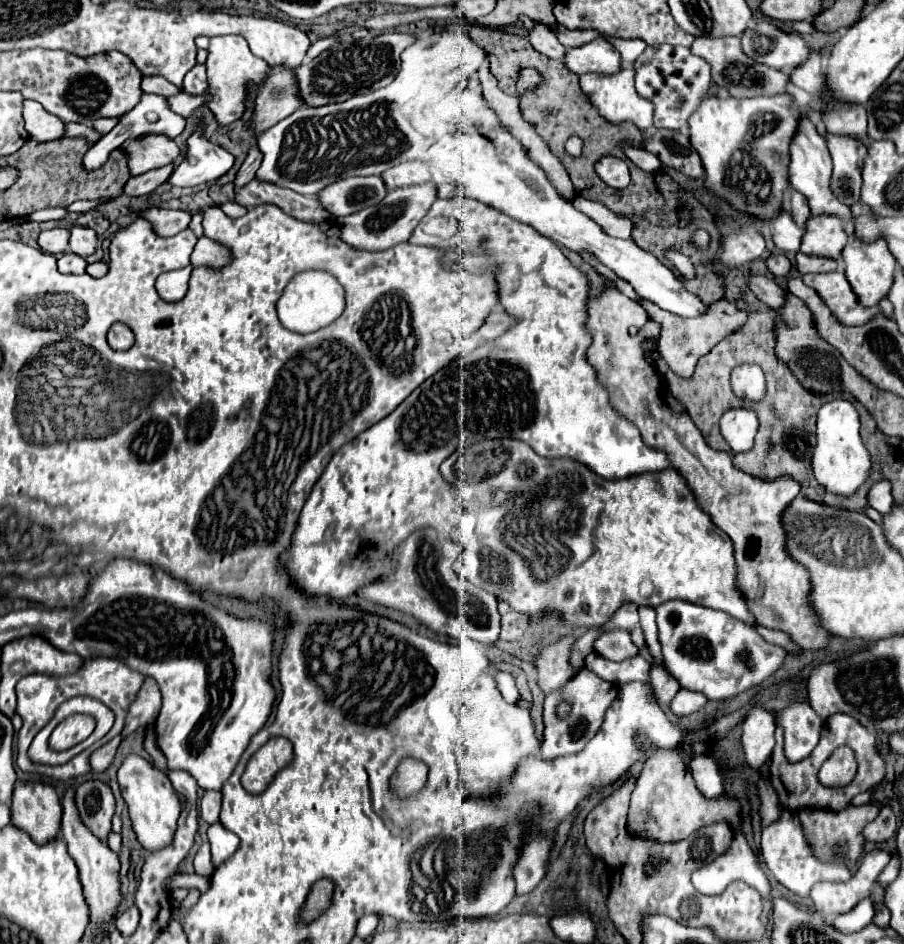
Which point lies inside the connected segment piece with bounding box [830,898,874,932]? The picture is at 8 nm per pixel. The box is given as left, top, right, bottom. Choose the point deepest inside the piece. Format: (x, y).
(861, 916)

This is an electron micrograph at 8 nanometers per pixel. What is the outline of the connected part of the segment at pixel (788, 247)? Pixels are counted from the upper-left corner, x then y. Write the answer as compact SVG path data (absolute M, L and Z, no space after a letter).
M788 206L780 208L780 220L772 222L772 238L774 244L782 252L798 252L804 234L804 228L796 226Z

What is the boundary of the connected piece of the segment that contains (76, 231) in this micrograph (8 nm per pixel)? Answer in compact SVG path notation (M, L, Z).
M74 226L70 236L70 250L82 258L88 258L96 252L96 232L86 226Z

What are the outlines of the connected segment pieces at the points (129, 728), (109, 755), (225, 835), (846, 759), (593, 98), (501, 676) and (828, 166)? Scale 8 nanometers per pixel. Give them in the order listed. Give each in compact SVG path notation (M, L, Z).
M146 678L138 696L136 696L136 700L128 708L122 736L132 734L140 724L152 722L156 718L156 714L160 712L160 706L162 706L160 688L156 686L156 682L152 678Z
M122 736L112 738L108 744L100 746L100 748L90 756L90 766L92 766L92 770L106 770L106 768L112 764L120 740L122 740Z
M212 824L208 828L208 840L212 846L212 864L216 868L238 850L238 836L226 830L222 824Z
M839 747L822 764L818 772L820 782L829 788L849 784L856 775L857 763L850 747Z
M620 68L616 74L584 74L580 76L580 88L584 94L588 94L590 102L598 108L598 112L610 120L610 122L632 122L638 126L638 130L646 132L652 126L652 102L646 98L640 98L640 94L634 88L634 70L632 68Z
M498 672L498 674L494 674L494 680L496 680L498 690L500 690L500 694L502 694L504 700L516 700L518 690L516 690L516 682L514 682L512 674L508 674L508 672Z
M806 116L800 118L798 130L790 142L790 164L788 164L788 180L794 190L800 190L808 202L812 214L836 214L840 218L850 218L850 208L838 202L830 190L830 174L832 174L832 160L826 148L826 140L818 134L814 122Z

